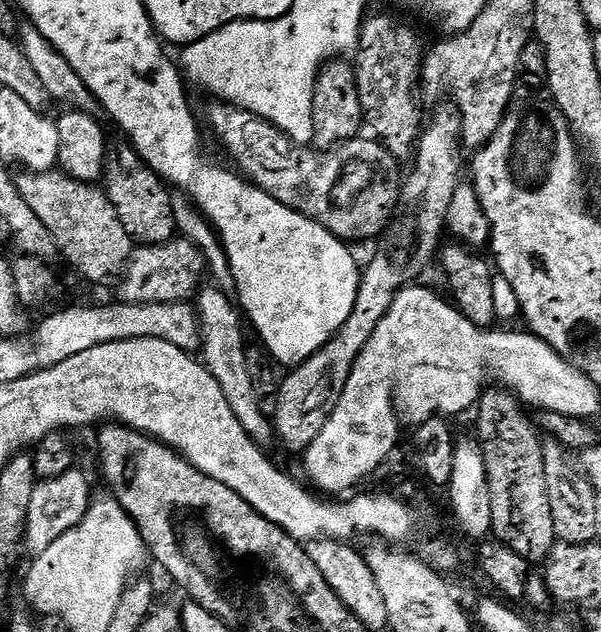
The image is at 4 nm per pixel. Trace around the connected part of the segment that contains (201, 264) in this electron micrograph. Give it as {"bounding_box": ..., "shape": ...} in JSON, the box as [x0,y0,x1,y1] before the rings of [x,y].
{"bounding_box":[119,238,205,304],"shape":[[[174,238],[159,246],[134,247],[133,256],[129,259],[129,267],[125,269],[124,276],[119,281],[121,288],[120,299],[126,304],[148,304],[160,301],[184,301],[193,287],[198,287],[197,279],[205,272],[205,256],[189,240]]]}

